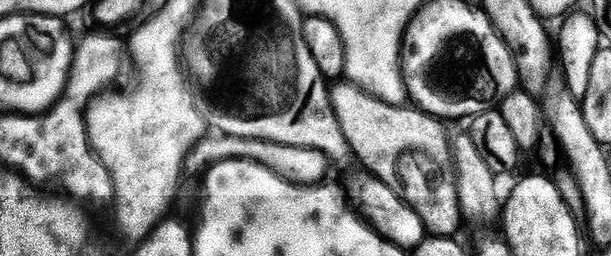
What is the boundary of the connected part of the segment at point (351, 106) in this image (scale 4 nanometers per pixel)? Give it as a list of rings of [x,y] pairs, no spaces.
[[[347,79],[333,84],[330,92],[334,115],[338,119],[342,135],[346,135],[351,156],[357,157],[367,172],[394,190],[420,216],[429,234],[437,237],[459,234],[462,214],[456,186],[456,171],[452,163],[450,136],[448,137],[447,131],[444,130],[447,129],[445,122],[415,107],[397,107],[382,103],[377,97],[370,96],[365,89],[359,89]]]

